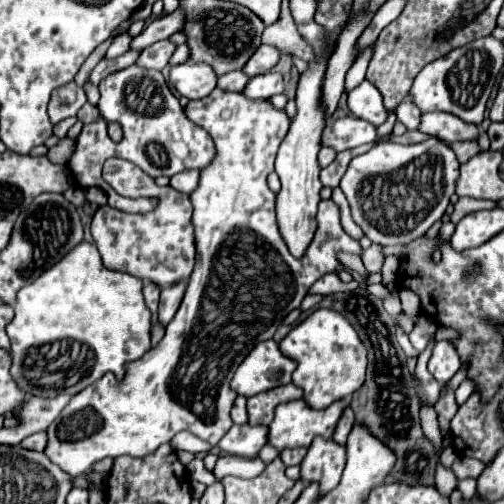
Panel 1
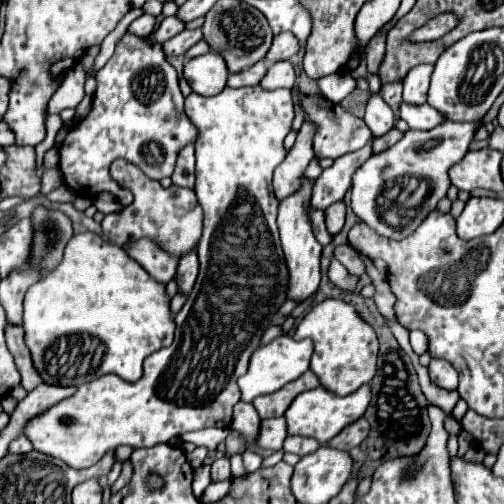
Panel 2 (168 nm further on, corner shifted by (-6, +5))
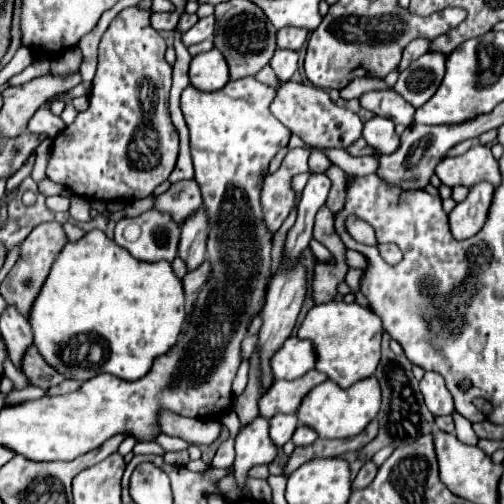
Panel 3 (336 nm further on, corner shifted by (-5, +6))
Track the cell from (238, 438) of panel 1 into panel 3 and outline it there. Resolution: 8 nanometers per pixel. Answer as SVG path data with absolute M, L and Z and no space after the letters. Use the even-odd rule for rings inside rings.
M277 414L269 420L269 436L277 448L281 448L287 440L291 440L295 428L297 428L295 414Z

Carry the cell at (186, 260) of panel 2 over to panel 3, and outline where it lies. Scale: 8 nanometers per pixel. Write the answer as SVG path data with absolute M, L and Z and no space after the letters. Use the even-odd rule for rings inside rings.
M201 208L181 226L179 258L187 264L189 272L205 262L205 242L207 242L207 216L203 216Z

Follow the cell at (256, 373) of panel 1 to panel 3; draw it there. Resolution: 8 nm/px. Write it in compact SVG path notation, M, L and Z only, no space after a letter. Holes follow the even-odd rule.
M289 336L279 352L275 352L269 360L271 372L275 380L293 380L303 376L315 366L315 350L309 340L301 340L297 336Z

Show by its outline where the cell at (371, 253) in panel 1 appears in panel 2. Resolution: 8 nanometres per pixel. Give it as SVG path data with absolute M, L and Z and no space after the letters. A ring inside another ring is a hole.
M340 245L340 247L334 249L334 257L346 267L346 271L348 271L350 275L354 275L354 277L364 275L364 263L362 263L362 259L356 255L354 249Z

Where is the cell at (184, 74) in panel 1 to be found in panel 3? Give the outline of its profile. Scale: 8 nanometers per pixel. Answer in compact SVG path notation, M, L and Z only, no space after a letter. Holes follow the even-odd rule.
M213 48L191 60L189 68L191 86L203 92L215 92L229 82L229 68L223 54Z

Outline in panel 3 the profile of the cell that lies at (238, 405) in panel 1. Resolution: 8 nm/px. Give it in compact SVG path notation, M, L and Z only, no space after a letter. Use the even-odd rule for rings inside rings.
M257 416L253 422L241 426L239 434L235 436L235 480L239 482L243 496L249 498L245 492L245 478L249 468L255 464L269 464L277 456L277 448L271 444L269 438L269 422L263 416Z

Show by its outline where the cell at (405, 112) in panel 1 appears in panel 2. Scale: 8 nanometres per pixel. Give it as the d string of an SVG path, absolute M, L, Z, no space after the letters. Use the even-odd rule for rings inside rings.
M424 63L424 65L416 65L408 71L408 75L404 77L404 101L406 103L414 103L414 105L426 103L432 69L434 69L434 65Z

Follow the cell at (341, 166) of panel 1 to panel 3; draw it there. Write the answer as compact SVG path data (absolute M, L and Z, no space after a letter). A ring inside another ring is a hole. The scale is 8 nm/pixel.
M315 150L311 152L311 156L309 156L309 170L313 174L325 174L331 166L333 166L331 160L323 152L315 152Z

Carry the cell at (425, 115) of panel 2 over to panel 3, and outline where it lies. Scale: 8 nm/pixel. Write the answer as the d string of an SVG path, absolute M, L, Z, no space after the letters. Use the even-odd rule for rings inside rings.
M391 88L379 90L379 92L367 92L359 100L361 100L363 108L371 110L373 114L389 118L395 124L411 126L415 120L415 108L407 100L403 100L403 96L393 92Z

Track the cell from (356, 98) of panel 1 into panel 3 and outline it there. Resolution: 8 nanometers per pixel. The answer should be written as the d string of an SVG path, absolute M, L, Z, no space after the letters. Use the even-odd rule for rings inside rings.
M373 116L365 122L363 138L377 154L391 154L399 146L399 136L395 134L395 124L383 116Z

